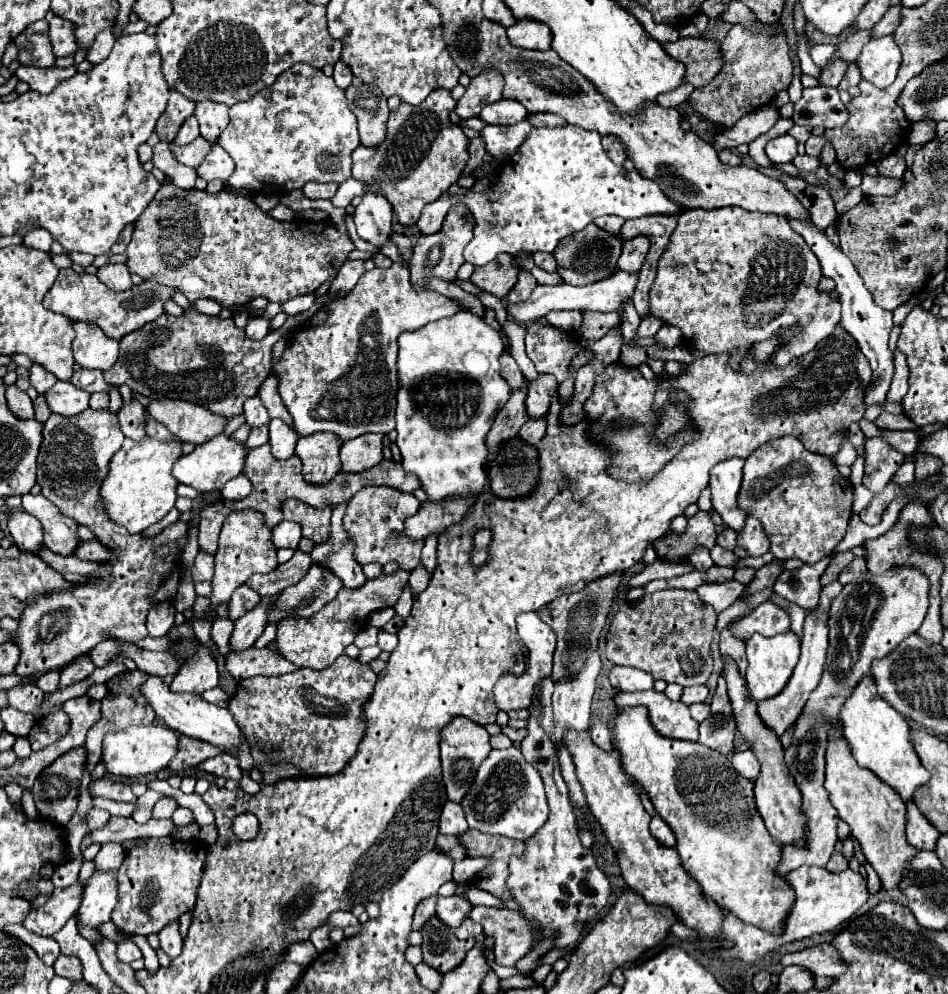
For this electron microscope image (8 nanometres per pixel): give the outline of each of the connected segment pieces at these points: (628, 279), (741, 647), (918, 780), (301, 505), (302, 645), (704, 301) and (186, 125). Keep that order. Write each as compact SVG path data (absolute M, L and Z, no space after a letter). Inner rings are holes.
M617 272L611 278L587 284L587 286L571 286L571 284L561 284L561 286L537 286L533 290L533 294L525 300L525 302L517 302L511 304L507 300L503 300L503 306L507 310L507 316L511 320L515 320L517 324L531 324L535 320L545 318L545 314L553 312L553 310L595 310L595 312L613 312L619 310L619 304L625 298L631 298L633 290L637 284L637 276L635 274L625 274L625 272Z
M747 612L747 614L741 614L741 616L737 616L737 618L733 618L733 620L721 630L721 644L719 644L721 654L723 654L723 656L731 656L731 658L737 662L741 674L745 672L745 642L733 634L733 628L735 628L735 624L741 622L745 616L749 616L749 612Z
M863 676L857 686L847 696L841 716L843 734L847 744L851 746L851 752L863 768L869 768L875 772L885 784L889 784L893 790L899 792L903 802L909 802L913 798L913 792L917 786L929 782L929 772L921 766L919 756L913 750L913 744L909 740L909 722L893 708L889 702L885 702L875 686L875 680L869 676Z
M289 500L283 506L283 514L287 520L293 520L301 524L303 538L313 540L315 546L329 540L329 528L331 528L331 506L325 508L313 508L305 502Z
M399 568L393 574L381 574L373 580L367 580L365 586L361 586L361 590L343 588L333 602L323 606L311 618L285 618L285 622L279 624L279 632L275 638L275 642L279 644L277 650L299 668L305 666L305 668L321 670L333 664L333 660L343 654L345 646L349 646L355 640L357 632L367 626L367 616L373 610L389 608L397 604L399 596L407 586L407 580L409 580L409 572Z
M715 208L715 210L685 210L679 216L665 252L659 258L657 278L649 290L649 312L665 324L683 332L683 340L693 350L703 354L729 354L729 368L751 374L761 366L787 366L791 360L811 352L821 340L833 334L841 320L841 302L831 292L819 290L821 264L809 250L801 234L791 224L775 214L749 212L743 208ZM779 336L787 342L771 362L755 362L751 348L757 342Z
M189 116L189 118L183 122L183 126L179 128L179 132L177 132L173 144L175 144L175 146L185 146L185 144L191 144L197 136L199 136L197 120L195 120L193 116Z

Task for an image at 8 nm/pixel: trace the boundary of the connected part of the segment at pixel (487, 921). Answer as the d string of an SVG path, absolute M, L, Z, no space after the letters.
M473 906L469 918L483 926L483 934L495 940L495 964L515 966L529 952L533 942L533 926L521 918L517 910Z

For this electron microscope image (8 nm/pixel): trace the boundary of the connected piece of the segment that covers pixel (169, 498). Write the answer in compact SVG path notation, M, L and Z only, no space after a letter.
M125 438L119 452L109 462L109 474L101 482L101 502L111 522L125 526L129 534L141 534L151 524L159 522L177 500L177 480L171 476L171 468L181 456L181 442L157 442L147 438L145 442L133 442Z

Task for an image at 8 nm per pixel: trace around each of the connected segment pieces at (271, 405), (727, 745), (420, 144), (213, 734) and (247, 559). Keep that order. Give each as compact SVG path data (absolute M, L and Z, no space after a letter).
M271 374L261 386L259 386L259 394L257 394L263 402L263 406L267 408L269 416L271 418L281 418L283 422L287 422L289 426L293 426L293 420L287 412L287 408L283 406L281 398L279 398L279 392L277 392L277 378Z
M719 678L719 686L711 700L711 714L705 722L699 724L699 744L705 744L725 756L733 756L735 740L735 718L731 702L727 698L725 680Z
M441 88L429 94L421 106L401 104L387 122L387 138L377 150L359 146L353 150L353 178L369 184L369 192L383 194L403 226L415 224L423 206L435 202L457 182L465 158L469 158L469 138L461 128L451 126L451 110L437 112L437 102L455 104L449 90Z
M149 674L147 676L147 680L139 686L139 694L153 708L155 718L163 720L165 726L169 726L169 728L173 728L173 730L177 730L177 732L181 732L185 736L211 742L215 746L221 746L227 752L239 748L241 742L243 742L243 732L239 730L239 726L233 720L231 712L227 708L219 708L219 706L207 702L205 698L201 698L201 694L173 692L169 688L169 684L161 676L157 676L157 674Z
M249 510L229 514L219 536L219 548L215 552L215 576L211 580L213 592L209 596L211 608L203 616L203 620L213 622L217 618L217 606L229 602L233 588L239 588L251 574L271 572L275 568L277 568L277 556L275 546L271 542L271 530L265 530L265 526L261 526L261 514L253 514Z

